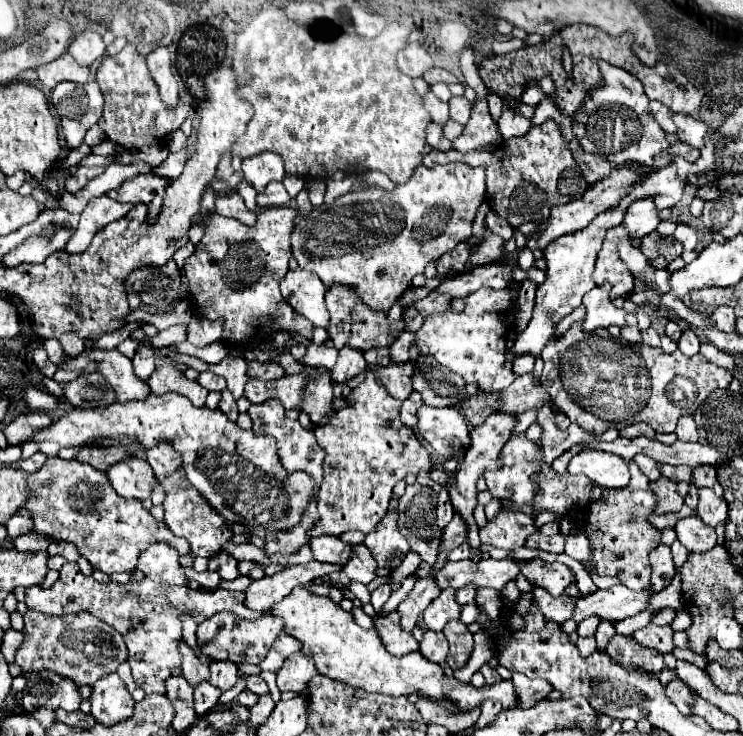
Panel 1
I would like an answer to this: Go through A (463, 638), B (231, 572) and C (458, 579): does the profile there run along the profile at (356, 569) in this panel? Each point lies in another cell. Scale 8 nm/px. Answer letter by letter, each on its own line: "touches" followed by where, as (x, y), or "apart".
A: apart
B: apart
C: apart

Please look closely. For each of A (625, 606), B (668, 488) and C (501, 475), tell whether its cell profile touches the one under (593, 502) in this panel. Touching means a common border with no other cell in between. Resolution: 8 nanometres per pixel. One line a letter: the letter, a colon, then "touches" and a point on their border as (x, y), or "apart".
A: touches (633, 589)
B: touches (654, 496)
C: touches (537, 489)

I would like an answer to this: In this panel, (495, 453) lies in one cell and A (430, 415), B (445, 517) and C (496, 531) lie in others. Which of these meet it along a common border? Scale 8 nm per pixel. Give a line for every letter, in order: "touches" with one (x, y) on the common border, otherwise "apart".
A: touches (469, 445)
B: touches (450, 499)
C: touches (479, 535)

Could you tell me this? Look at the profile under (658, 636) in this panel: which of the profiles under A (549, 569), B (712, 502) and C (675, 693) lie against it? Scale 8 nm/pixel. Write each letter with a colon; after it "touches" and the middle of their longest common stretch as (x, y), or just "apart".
A: apart
B: apart
C: apart

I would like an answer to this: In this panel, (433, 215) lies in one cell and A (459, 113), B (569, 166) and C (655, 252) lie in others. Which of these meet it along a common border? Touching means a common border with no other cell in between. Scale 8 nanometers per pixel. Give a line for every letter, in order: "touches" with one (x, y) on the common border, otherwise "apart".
A: apart
B: touches (470, 166)
C: apart

